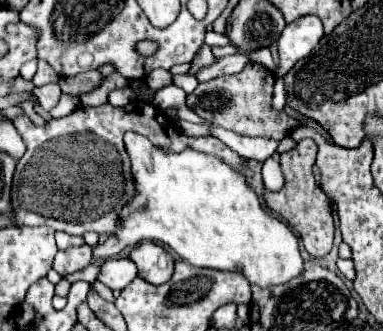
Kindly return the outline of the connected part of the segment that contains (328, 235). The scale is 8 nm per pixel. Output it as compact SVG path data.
M303 138L297 142L295 148L281 154L281 168L285 174L285 186L279 192L265 192L267 206L279 214L291 228L295 228L303 240L305 250L311 256L325 256L333 248L333 214L329 198L323 194L323 190L317 186L313 178L313 164L315 164L317 144L311 138Z

